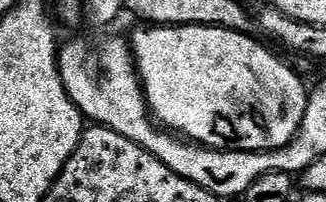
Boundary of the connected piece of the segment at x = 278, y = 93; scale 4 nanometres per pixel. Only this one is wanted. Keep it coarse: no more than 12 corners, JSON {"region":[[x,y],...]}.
{"region":[[222,27],[131,38],[152,118],[215,151],[274,151],[307,87]]}

